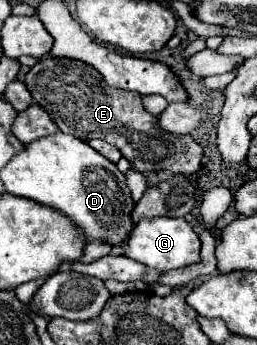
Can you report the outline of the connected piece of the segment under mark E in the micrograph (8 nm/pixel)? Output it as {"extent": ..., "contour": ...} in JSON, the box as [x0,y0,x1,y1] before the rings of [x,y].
{"extent":[26,55,204,175],"contour":[[[52,55],[38,59],[26,75],[26,87],[34,101],[50,113],[62,133],[74,135],[86,143],[94,137],[108,141],[118,147],[140,173],[166,169],[176,175],[192,175],[202,167],[204,149],[192,135],[174,135],[164,131],[158,125],[158,119],[144,109],[140,93],[106,85],[102,75],[84,61]]]}

